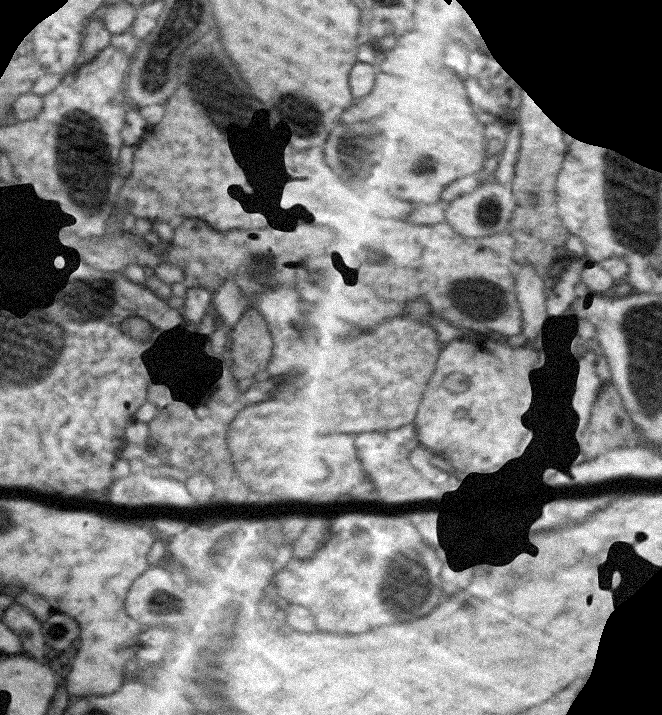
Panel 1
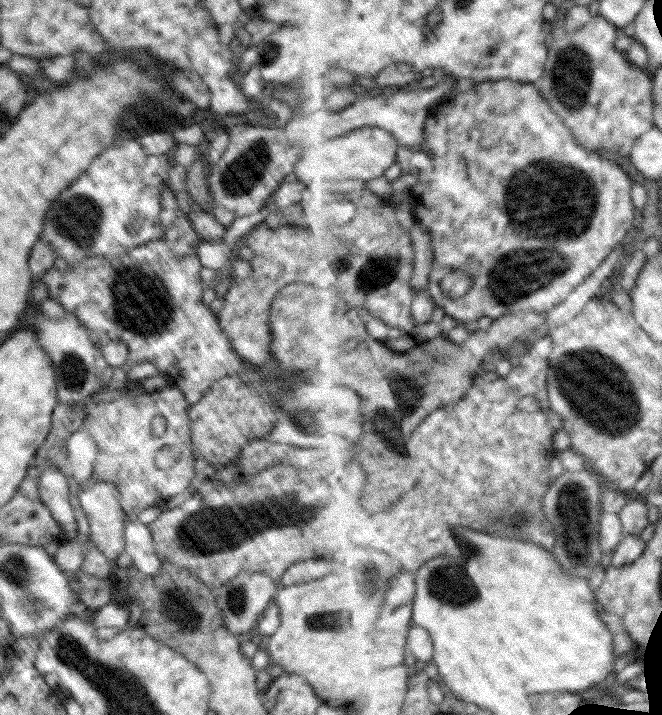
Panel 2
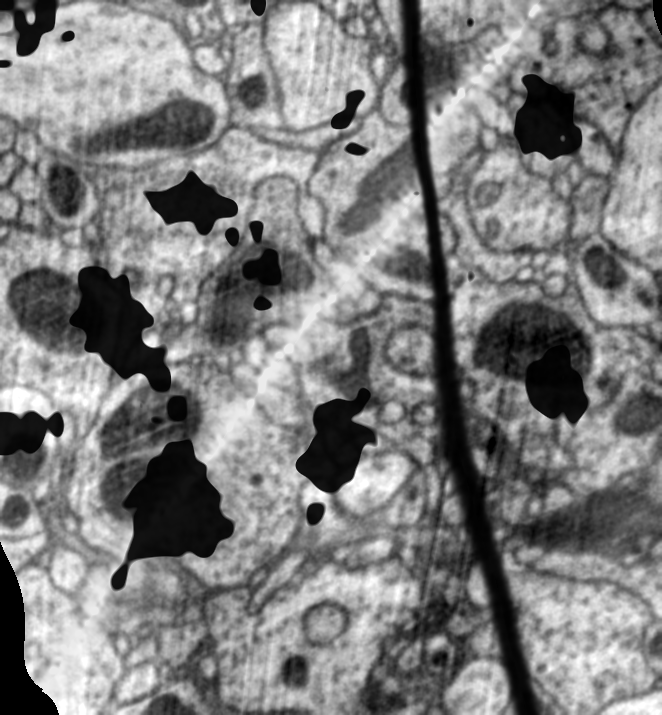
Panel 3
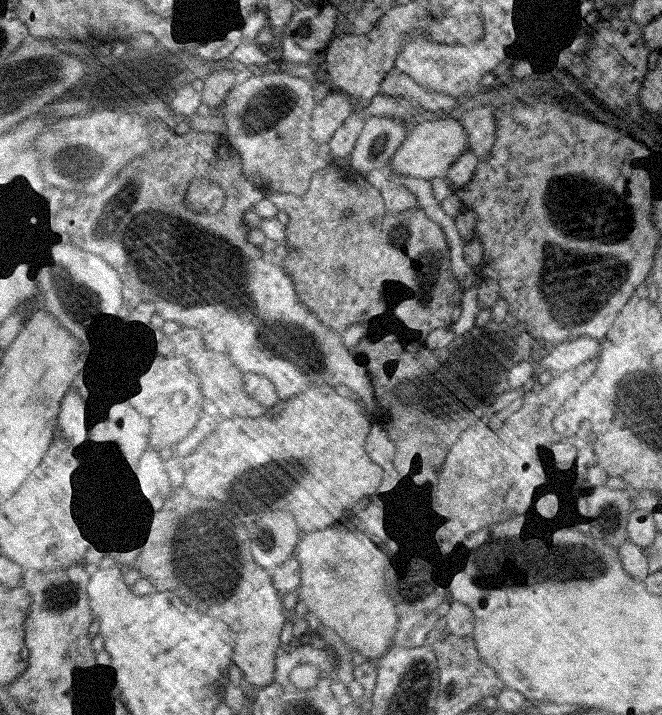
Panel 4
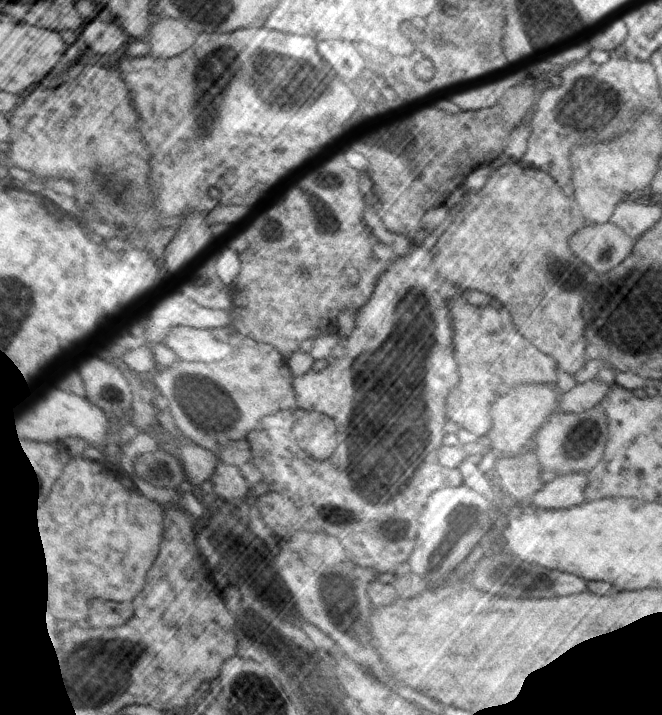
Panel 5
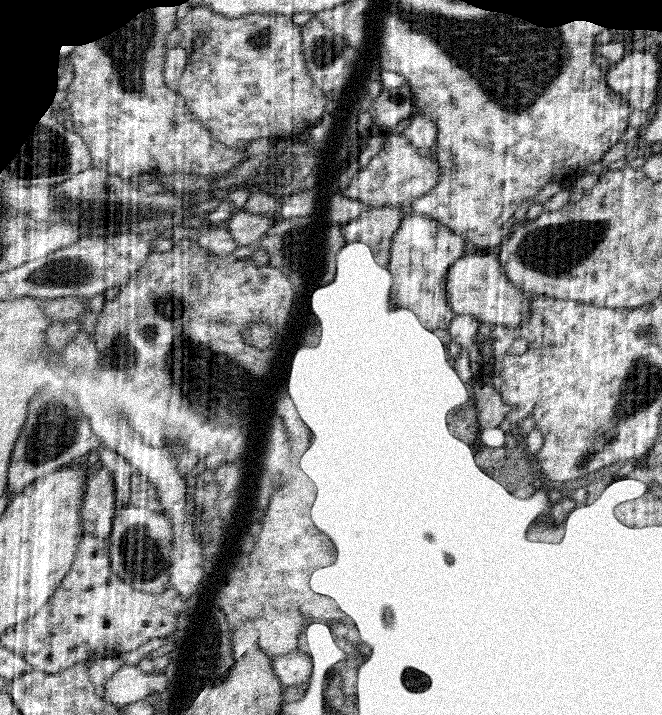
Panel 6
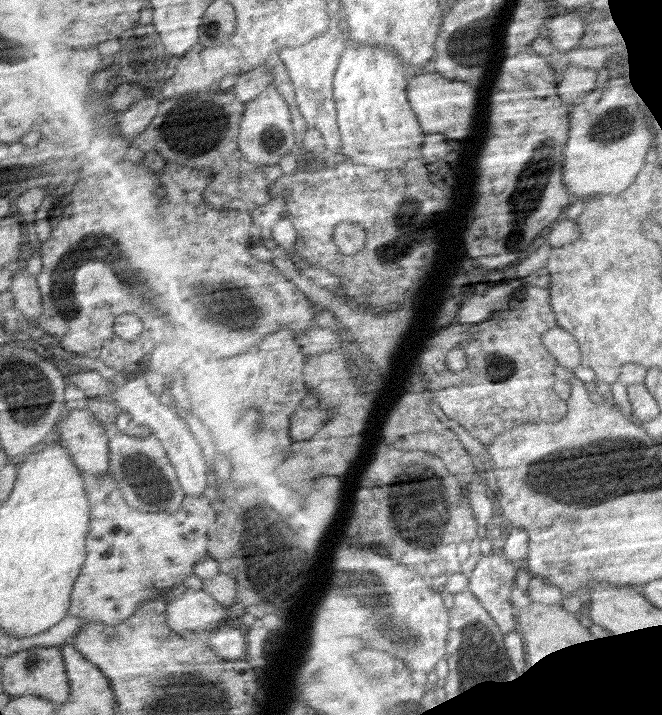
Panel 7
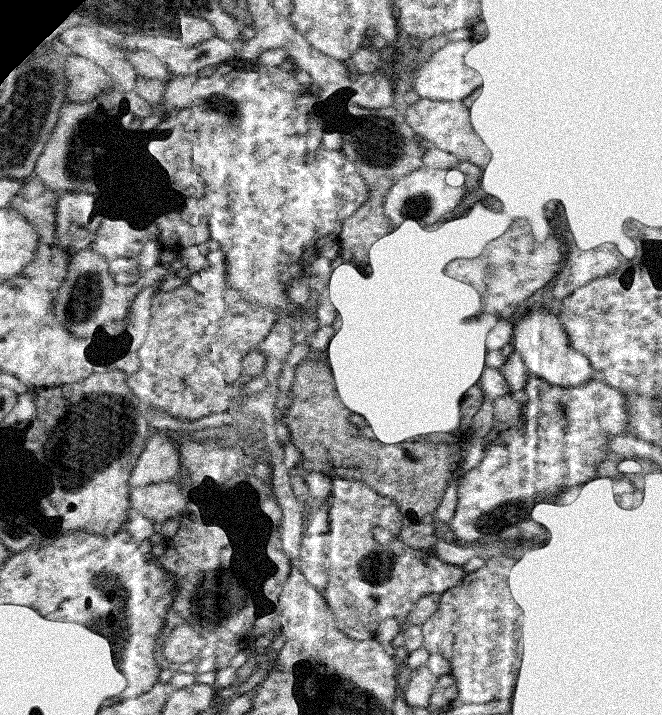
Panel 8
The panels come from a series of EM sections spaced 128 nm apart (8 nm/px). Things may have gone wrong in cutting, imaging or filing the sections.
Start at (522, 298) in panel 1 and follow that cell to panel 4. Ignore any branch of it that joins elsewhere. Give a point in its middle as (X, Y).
(151, 480)

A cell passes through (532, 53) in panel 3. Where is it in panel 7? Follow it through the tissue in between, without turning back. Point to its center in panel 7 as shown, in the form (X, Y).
(137, 556)

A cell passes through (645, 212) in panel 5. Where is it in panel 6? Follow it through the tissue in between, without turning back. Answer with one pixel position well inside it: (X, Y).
(294, 669)

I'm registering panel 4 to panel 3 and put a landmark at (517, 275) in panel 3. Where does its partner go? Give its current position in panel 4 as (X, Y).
(175, 332)

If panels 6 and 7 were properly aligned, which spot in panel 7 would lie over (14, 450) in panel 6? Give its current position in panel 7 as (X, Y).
(1, 435)

